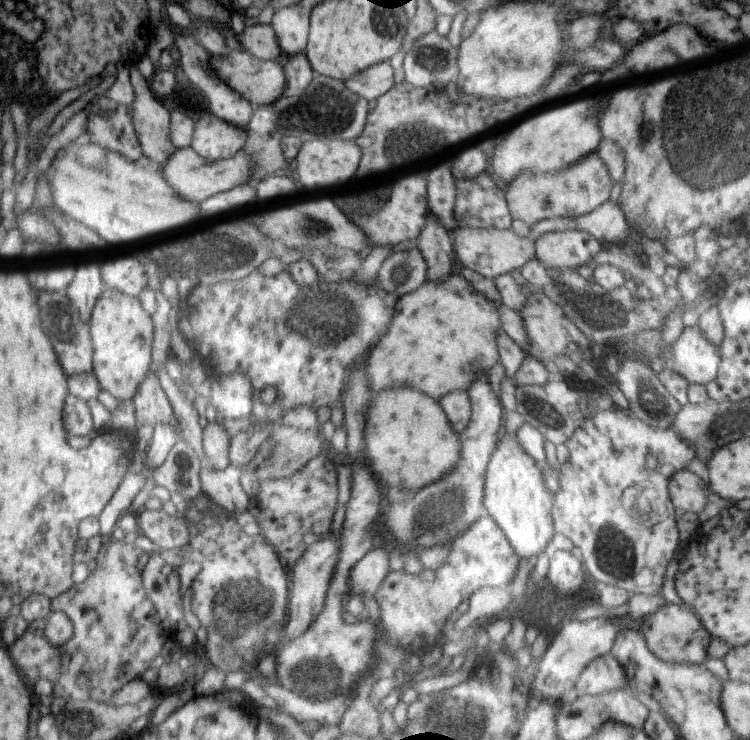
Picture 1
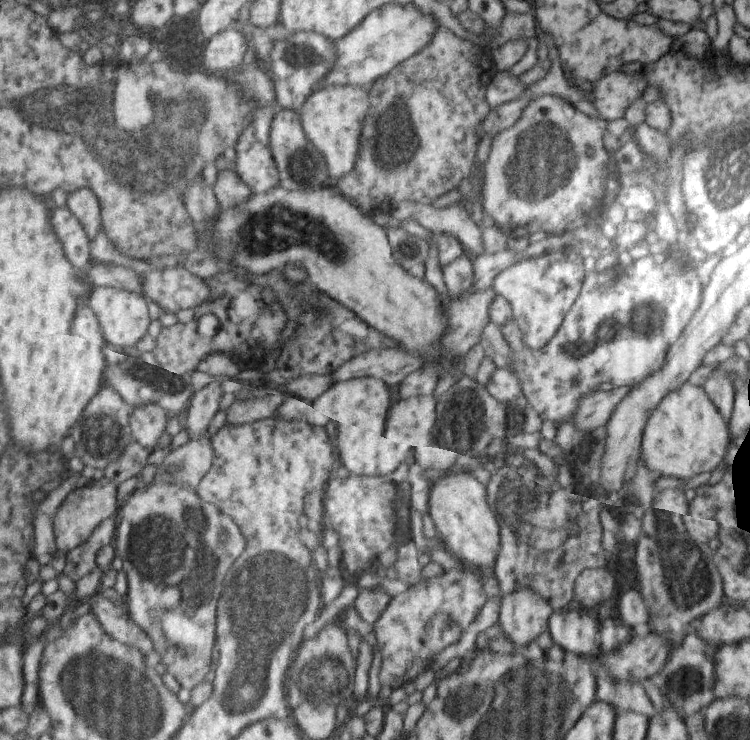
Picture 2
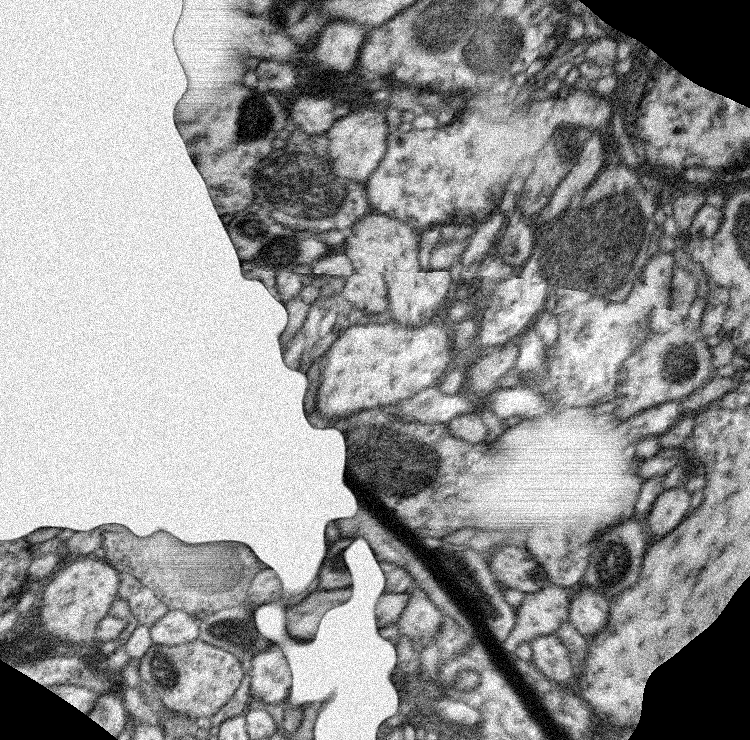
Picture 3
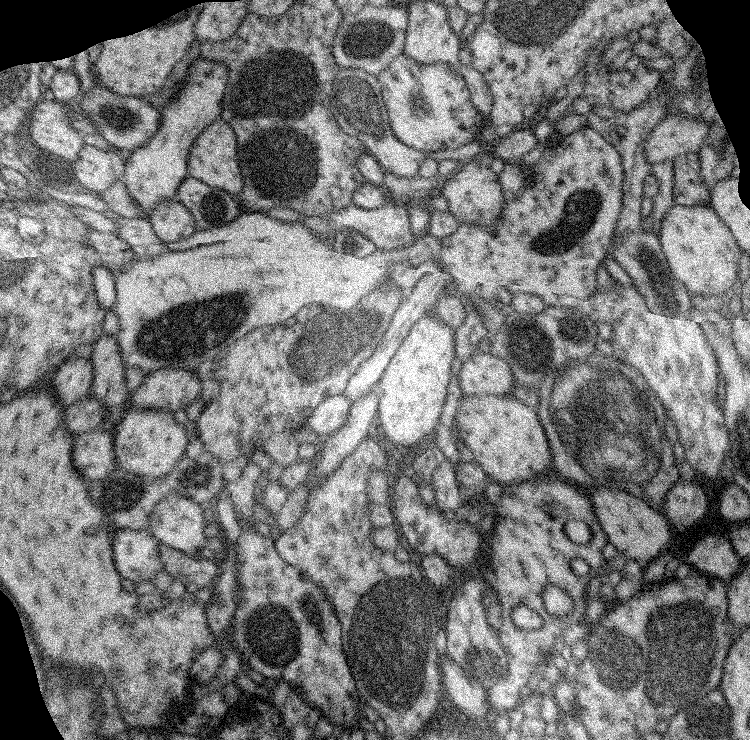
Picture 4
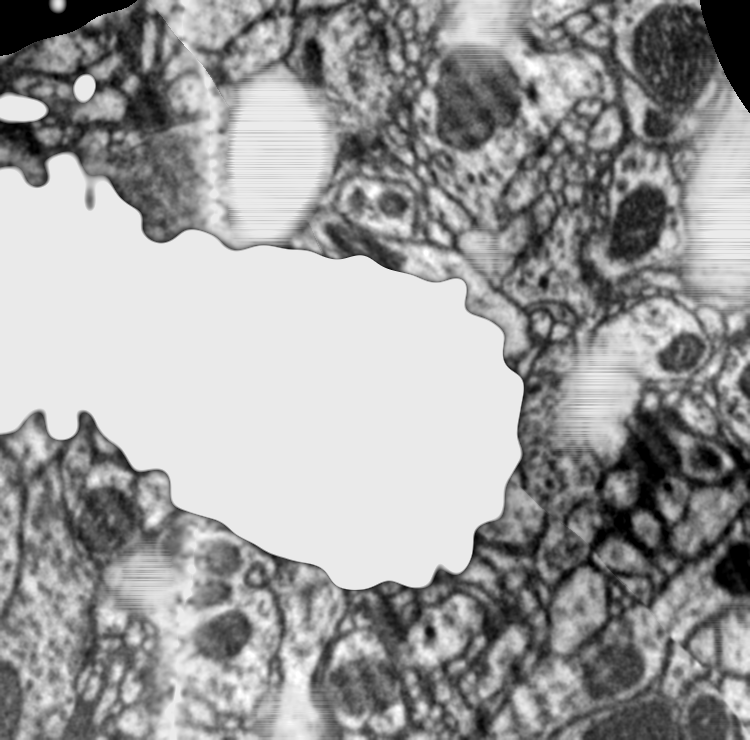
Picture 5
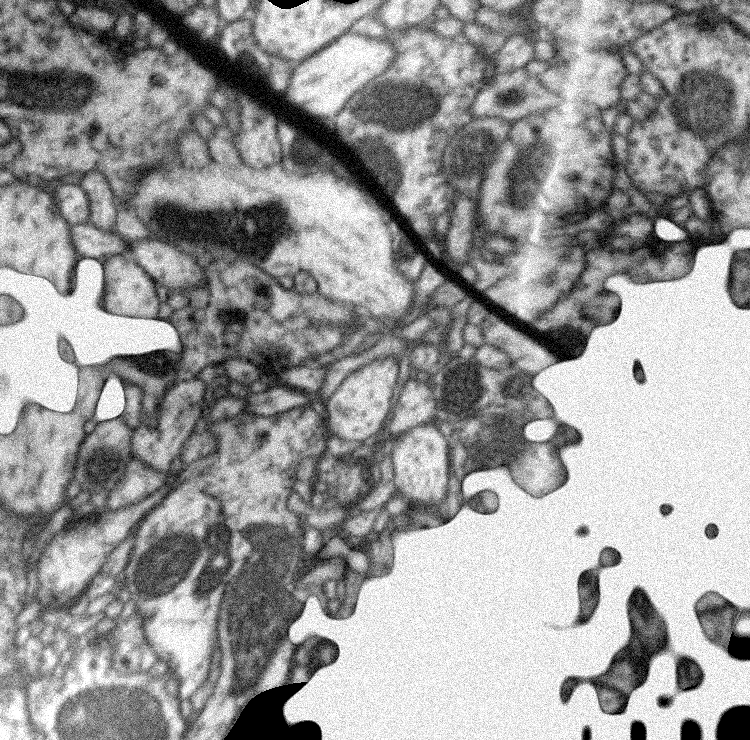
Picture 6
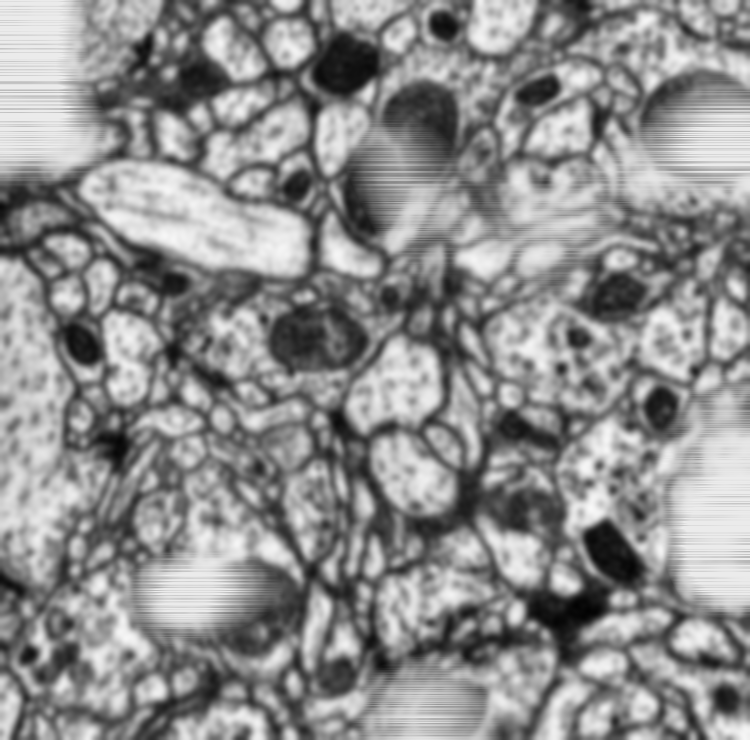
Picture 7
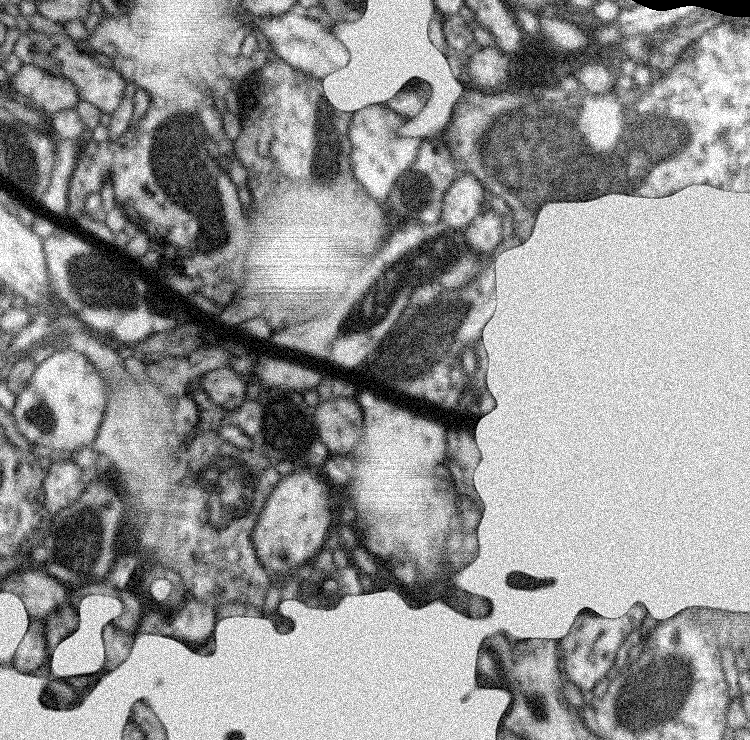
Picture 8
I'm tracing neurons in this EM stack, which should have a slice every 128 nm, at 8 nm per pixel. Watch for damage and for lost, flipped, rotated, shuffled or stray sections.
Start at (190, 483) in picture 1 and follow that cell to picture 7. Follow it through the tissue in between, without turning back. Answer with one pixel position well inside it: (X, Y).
(186, 453)

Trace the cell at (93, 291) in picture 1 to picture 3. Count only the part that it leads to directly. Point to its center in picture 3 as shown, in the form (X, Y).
(540, 615)

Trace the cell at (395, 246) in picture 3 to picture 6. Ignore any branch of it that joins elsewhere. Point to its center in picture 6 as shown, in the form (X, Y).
(421, 457)

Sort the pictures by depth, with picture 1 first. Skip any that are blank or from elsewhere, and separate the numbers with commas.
1, 7, 3, 4, 6, 2, 8, 5

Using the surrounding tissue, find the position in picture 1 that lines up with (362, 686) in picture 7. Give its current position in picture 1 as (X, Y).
(351, 685)

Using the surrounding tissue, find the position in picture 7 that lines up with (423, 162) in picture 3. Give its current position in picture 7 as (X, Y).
(454, 588)

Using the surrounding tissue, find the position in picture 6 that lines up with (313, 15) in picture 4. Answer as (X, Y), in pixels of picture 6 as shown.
(474, 54)

